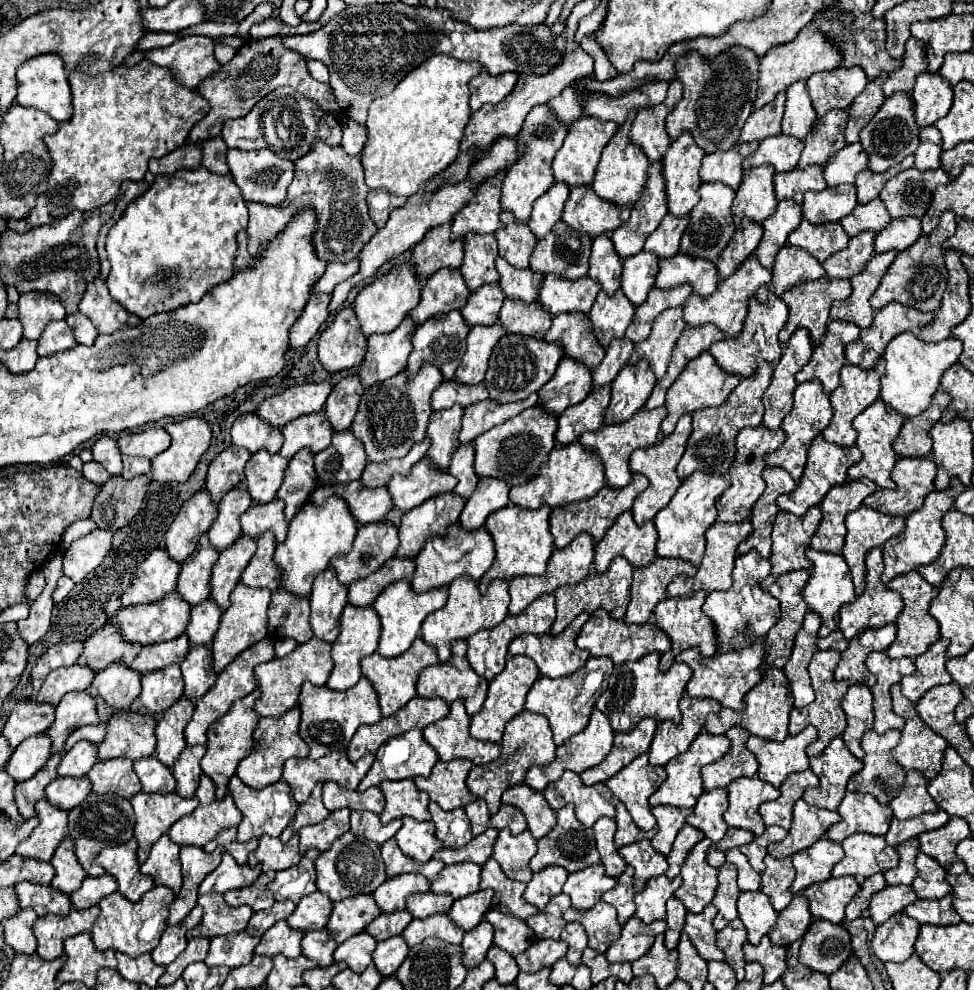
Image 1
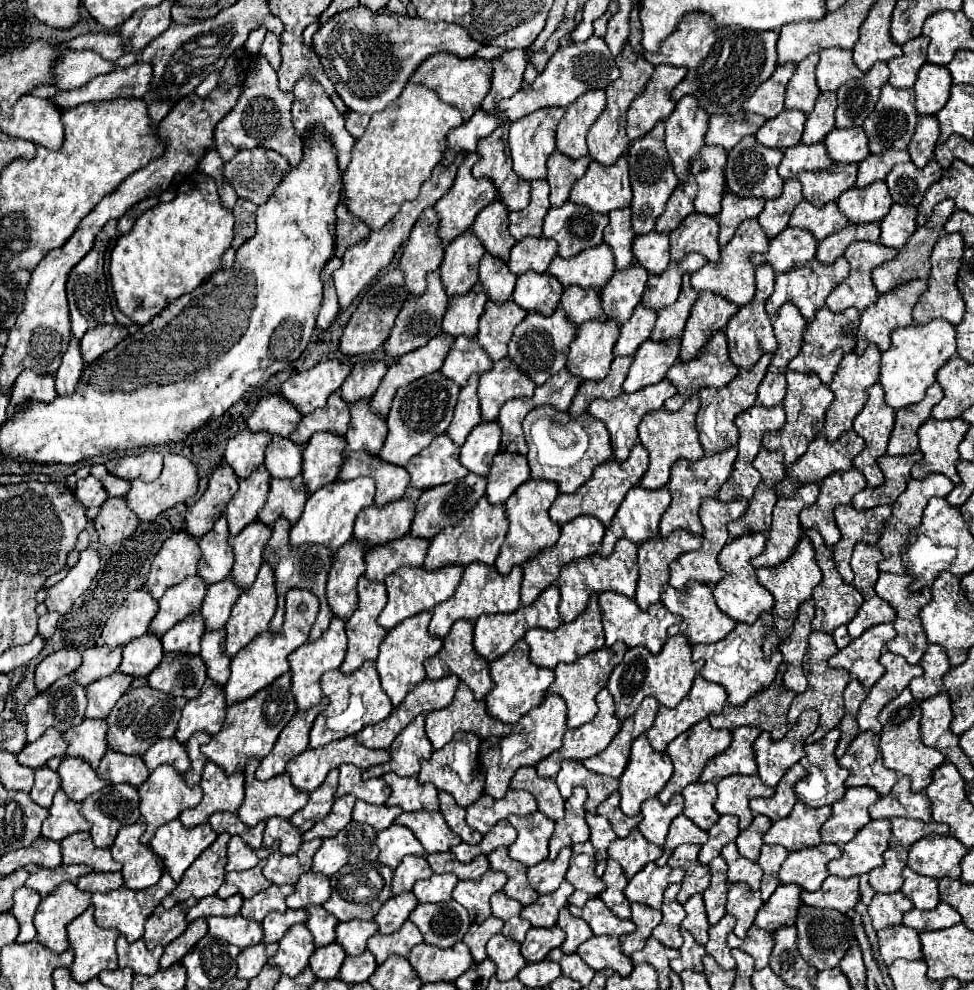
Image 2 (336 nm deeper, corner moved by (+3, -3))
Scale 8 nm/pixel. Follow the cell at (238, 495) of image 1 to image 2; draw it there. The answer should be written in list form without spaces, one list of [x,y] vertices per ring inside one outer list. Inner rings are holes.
[[[261,465],[255,469],[247,479],[239,481],[239,491],[227,505],[227,521],[229,521],[229,535],[235,537],[243,531],[245,525],[253,523],[257,511],[263,507],[269,491],[269,473]]]

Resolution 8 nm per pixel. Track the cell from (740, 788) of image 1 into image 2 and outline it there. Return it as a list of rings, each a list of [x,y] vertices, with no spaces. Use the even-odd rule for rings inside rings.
[[[733,775],[725,777],[717,783],[717,801],[715,811],[719,815],[737,815],[739,827],[747,829],[753,821],[753,811],[749,809],[749,801],[755,797],[769,797],[773,787],[767,787],[757,775],[745,777],[745,775]]]

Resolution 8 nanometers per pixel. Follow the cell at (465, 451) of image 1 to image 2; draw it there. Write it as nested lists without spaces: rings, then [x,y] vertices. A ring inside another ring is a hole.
[[[481,423],[477,425],[465,445],[461,447],[461,463],[471,473],[487,477],[493,457],[499,453],[499,441],[501,441],[501,429],[497,423]]]

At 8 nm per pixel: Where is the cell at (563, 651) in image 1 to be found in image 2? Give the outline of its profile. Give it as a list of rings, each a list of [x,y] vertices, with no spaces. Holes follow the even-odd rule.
[[[591,595],[587,609],[571,623],[563,623],[559,625],[559,629],[555,631],[547,631],[547,629],[529,629],[525,633],[525,643],[529,645],[529,657],[531,663],[539,665],[539,667],[547,667],[547,669],[555,669],[557,663],[573,663],[577,659],[581,659],[583,655],[589,655],[597,649],[603,647],[605,643],[605,635],[603,635],[603,623],[601,617],[603,613],[599,611],[599,603],[597,603],[597,595]],[[533,641],[533,645],[531,645]]]

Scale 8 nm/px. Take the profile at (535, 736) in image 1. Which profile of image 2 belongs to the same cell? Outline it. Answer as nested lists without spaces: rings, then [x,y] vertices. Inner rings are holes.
[[[547,695],[539,707],[531,709],[527,715],[523,715],[519,719],[517,725],[513,725],[511,735],[501,737],[501,739],[489,739],[489,741],[481,743],[479,767],[485,775],[483,791],[487,795],[491,795],[493,799],[501,799],[507,793],[509,783],[519,767],[537,765],[537,761],[541,761],[561,749],[561,737],[565,731],[567,731],[567,725],[565,725],[563,699],[559,695]]]

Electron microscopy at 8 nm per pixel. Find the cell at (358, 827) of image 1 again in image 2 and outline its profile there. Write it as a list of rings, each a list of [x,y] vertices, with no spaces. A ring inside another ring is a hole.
[[[357,801],[353,809],[353,819],[359,823],[371,825],[375,831],[383,831],[389,825],[393,825],[395,817],[399,817],[403,811],[401,807],[387,807],[387,805],[369,805],[365,801]]]

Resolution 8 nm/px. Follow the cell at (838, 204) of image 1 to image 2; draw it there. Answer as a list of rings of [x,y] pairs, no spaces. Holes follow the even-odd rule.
[[[831,165],[823,171],[801,171],[797,179],[803,185],[803,197],[811,205],[823,207],[835,201],[843,191],[855,187],[857,165]]]

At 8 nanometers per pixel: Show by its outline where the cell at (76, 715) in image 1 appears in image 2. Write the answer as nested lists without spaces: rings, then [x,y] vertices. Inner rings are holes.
[[[115,671],[109,677],[103,677],[91,685],[87,685],[89,703],[85,709],[85,717],[105,719],[109,715],[109,711],[113,709],[113,705],[117,703],[117,699],[129,689],[131,681],[133,681],[133,677]]]

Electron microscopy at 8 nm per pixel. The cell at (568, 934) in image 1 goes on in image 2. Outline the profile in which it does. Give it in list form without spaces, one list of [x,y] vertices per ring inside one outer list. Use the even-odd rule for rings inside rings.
[[[563,907],[561,913],[559,913],[559,929],[563,929],[565,935],[567,935],[567,939],[561,945],[563,953],[575,953],[581,943],[585,943],[587,939],[593,937],[593,931],[589,929],[589,923],[573,917],[567,911],[567,907]]]

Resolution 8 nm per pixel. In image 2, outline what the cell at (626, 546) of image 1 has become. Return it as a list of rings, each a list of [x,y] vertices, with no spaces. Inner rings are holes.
[[[635,485],[627,497],[623,499],[619,511],[615,513],[613,517],[613,523],[607,527],[605,531],[605,537],[603,537],[603,543],[601,543],[601,549],[599,549],[599,555],[601,557],[609,557],[615,549],[615,543],[619,539],[629,539],[633,541],[635,545],[643,545],[645,541],[649,539],[655,539],[659,535],[659,521],[661,521],[661,515],[667,511],[671,503],[671,495],[667,491],[667,487],[661,487],[659,491],[649,491],[649,489],[643,489],[639,485]]]

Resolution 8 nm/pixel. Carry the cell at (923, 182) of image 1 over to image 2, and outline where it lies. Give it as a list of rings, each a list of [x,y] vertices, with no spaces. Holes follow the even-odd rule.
[[[931,159],[923,169],[917,169],[909,161],[909,163],[895,165],[889,171],[885,183],[889,187],[893,203],[919,207],[927,187],[937,183],[941,179],[941,173],[943,173],[943,169],[939,167],[939,163],[935,159]]]

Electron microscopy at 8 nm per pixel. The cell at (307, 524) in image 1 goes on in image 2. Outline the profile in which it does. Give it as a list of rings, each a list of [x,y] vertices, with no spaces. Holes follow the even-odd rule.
[[[357,477],[345,483],[333,481],[323,485],[307,499],[301,519],[291,527],[289,531],[291,547],[299,547],[303,543],[319,543],[319,545],[327,545],[333,553],[337,553],[339,547],[351,539],[353,523],[361,513],[361,509],[373,505],[373,495],[375,495],[375,483],[369,477]]]

